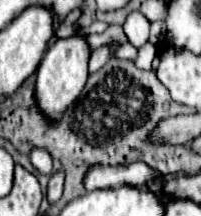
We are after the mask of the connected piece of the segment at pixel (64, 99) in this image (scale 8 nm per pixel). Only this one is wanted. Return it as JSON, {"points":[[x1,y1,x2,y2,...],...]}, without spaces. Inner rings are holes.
{"points":[[75,33,65,39,55,39,41,65,37,71,37,87,35,87,35,97,39,107,49,119,59,119,61,113,79,97,79,93,85,87,85,81,89,77,89,57,91,57,91,47,85,39,85,35]]}

